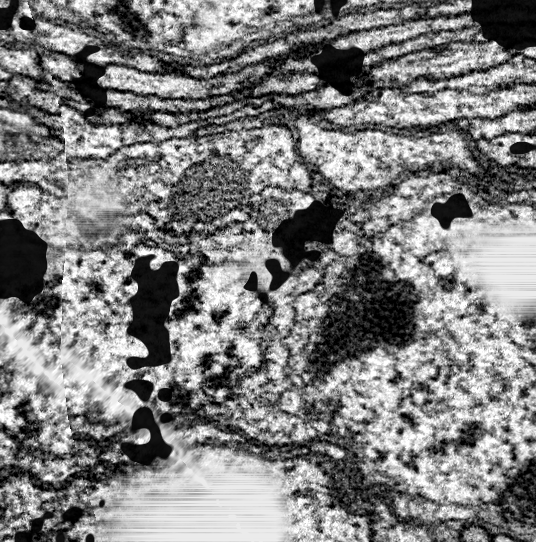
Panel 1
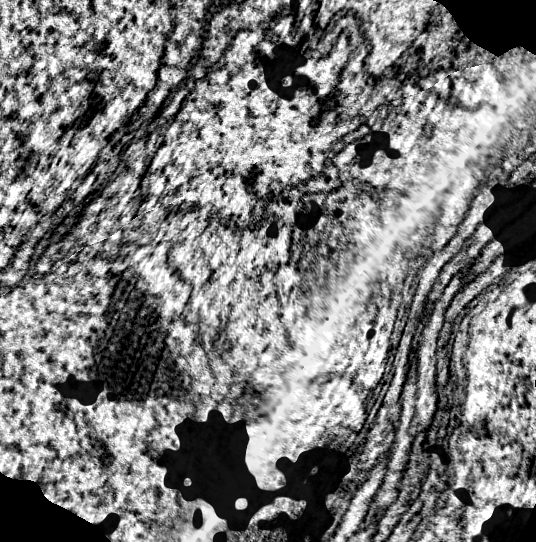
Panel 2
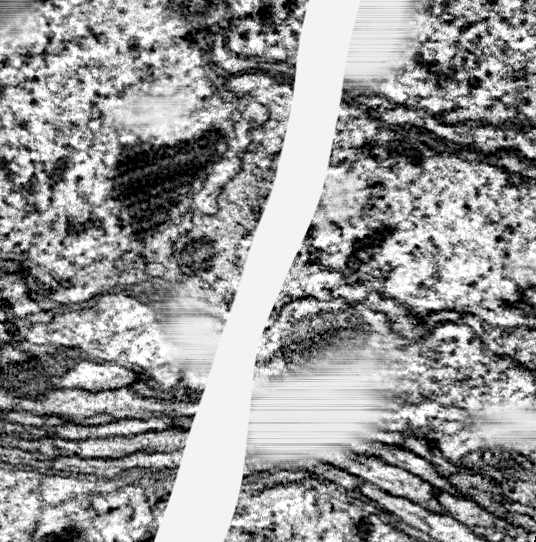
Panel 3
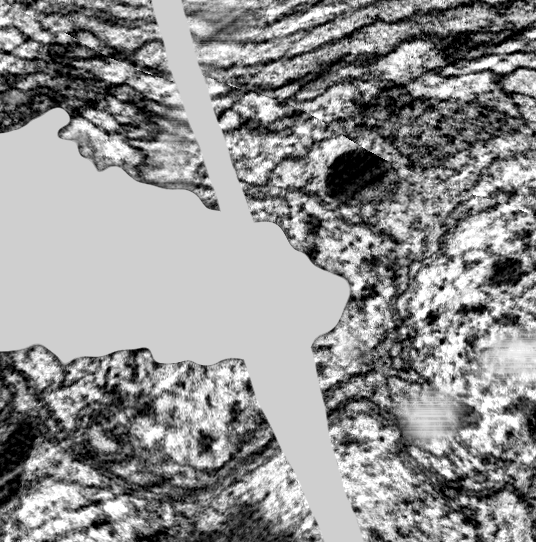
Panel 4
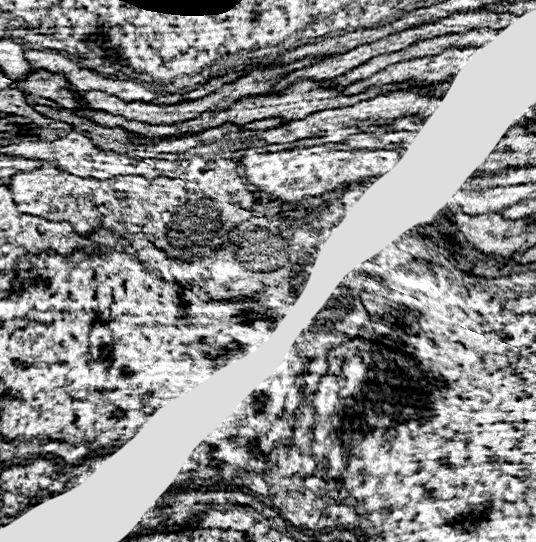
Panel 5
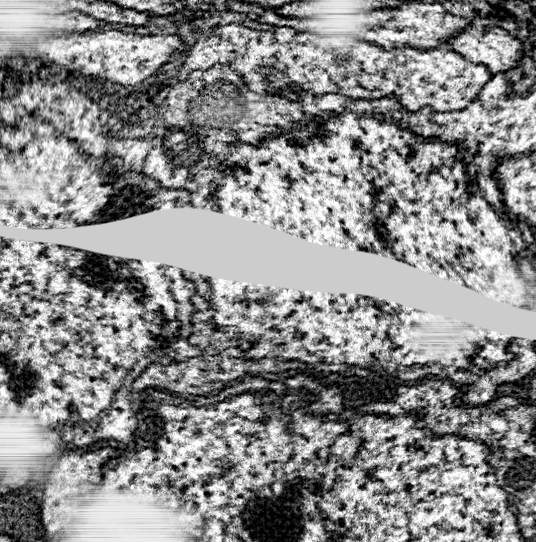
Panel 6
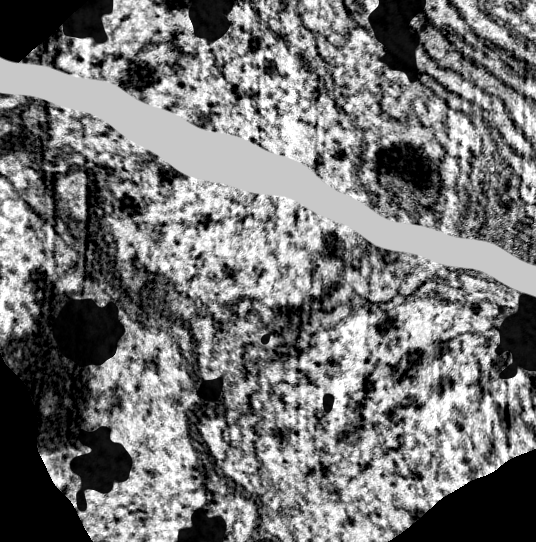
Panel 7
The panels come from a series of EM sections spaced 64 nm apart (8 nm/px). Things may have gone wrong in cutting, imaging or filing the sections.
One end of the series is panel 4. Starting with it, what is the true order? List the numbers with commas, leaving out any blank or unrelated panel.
4, 7, 6, 5, 1, 3, 2

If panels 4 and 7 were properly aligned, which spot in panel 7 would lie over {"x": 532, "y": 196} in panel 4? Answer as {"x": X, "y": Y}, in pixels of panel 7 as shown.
{"x": 485, "y": 346}

